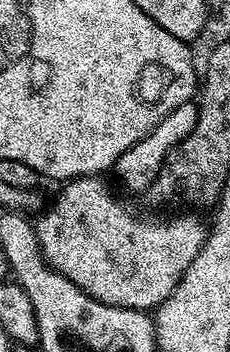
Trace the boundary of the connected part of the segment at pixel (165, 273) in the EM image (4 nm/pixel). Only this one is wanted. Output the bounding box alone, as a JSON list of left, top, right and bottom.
[36,175,207,310]

